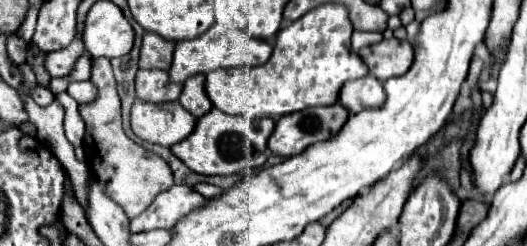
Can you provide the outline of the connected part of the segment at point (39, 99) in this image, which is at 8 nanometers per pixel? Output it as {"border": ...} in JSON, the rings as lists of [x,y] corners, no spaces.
{"border":[[[43,86],[31,88],[31,98],[33,98],[39,106],[47,106],[47,104],[51,104],[51,102],[55,100],[53,94],[51,94],[47,88],[43,88]]]}

